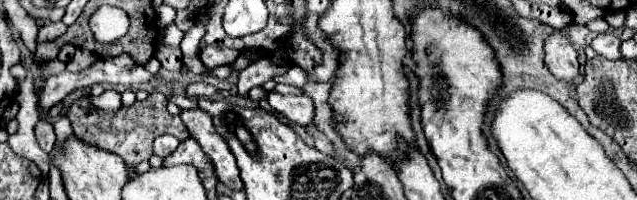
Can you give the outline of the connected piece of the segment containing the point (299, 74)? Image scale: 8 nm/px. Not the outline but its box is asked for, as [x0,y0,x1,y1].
[275,67,309,87]

